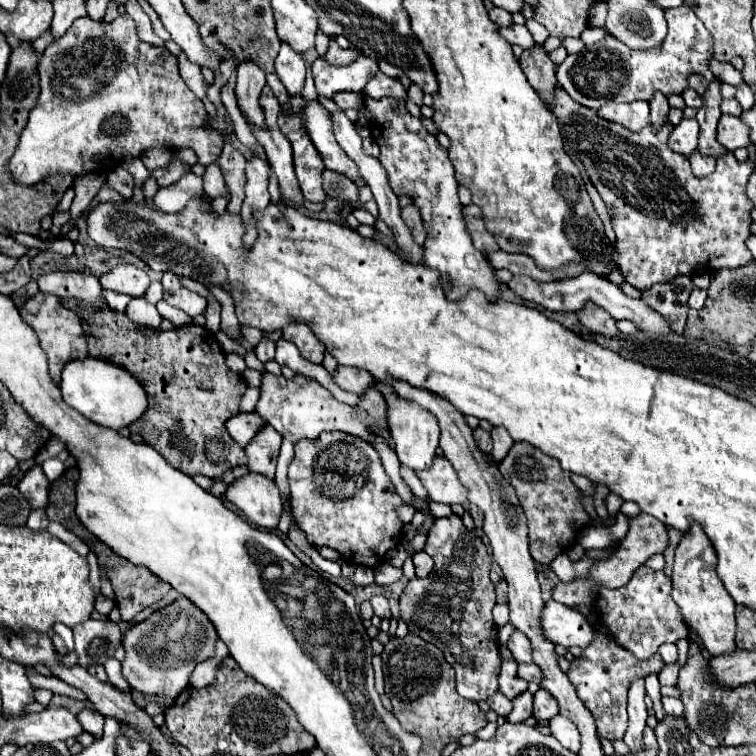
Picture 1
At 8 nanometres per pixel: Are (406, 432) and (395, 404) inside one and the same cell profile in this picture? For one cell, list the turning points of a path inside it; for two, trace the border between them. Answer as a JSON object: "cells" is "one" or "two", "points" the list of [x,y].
{"cells":"one","points":[[403,417]]}

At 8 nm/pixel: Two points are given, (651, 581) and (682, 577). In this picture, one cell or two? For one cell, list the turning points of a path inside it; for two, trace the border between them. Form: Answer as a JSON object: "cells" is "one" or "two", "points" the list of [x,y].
{"cells":"two","points":[[670,578],[672,579],[673,600],[677,603],[682,619],[684,619],[684,623],[686,623],[686,625],[688,626]]}

